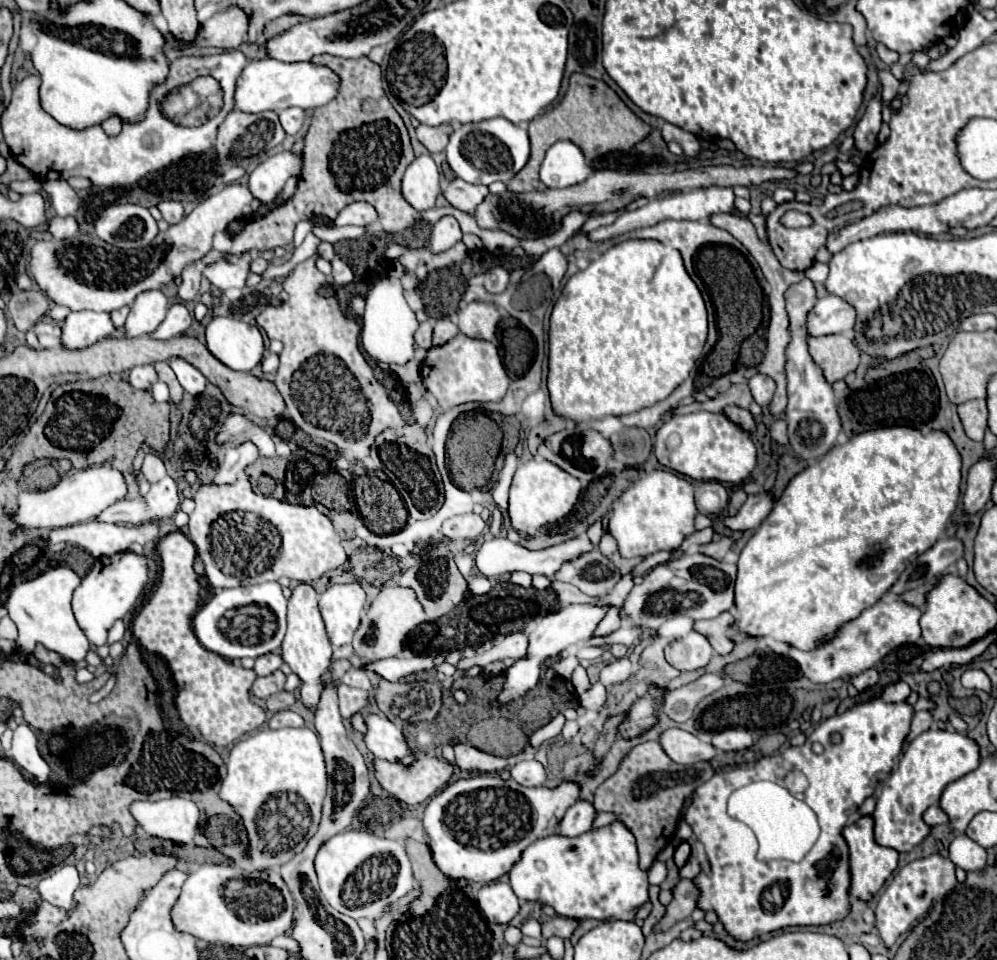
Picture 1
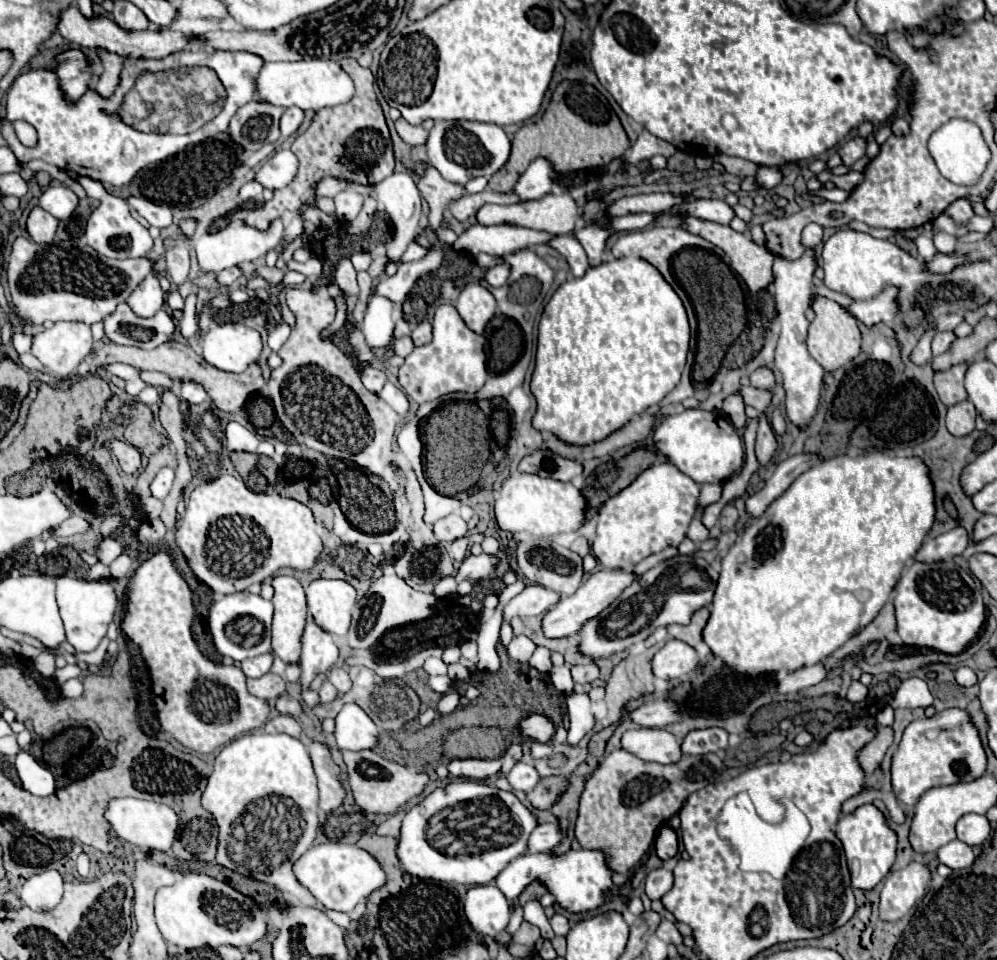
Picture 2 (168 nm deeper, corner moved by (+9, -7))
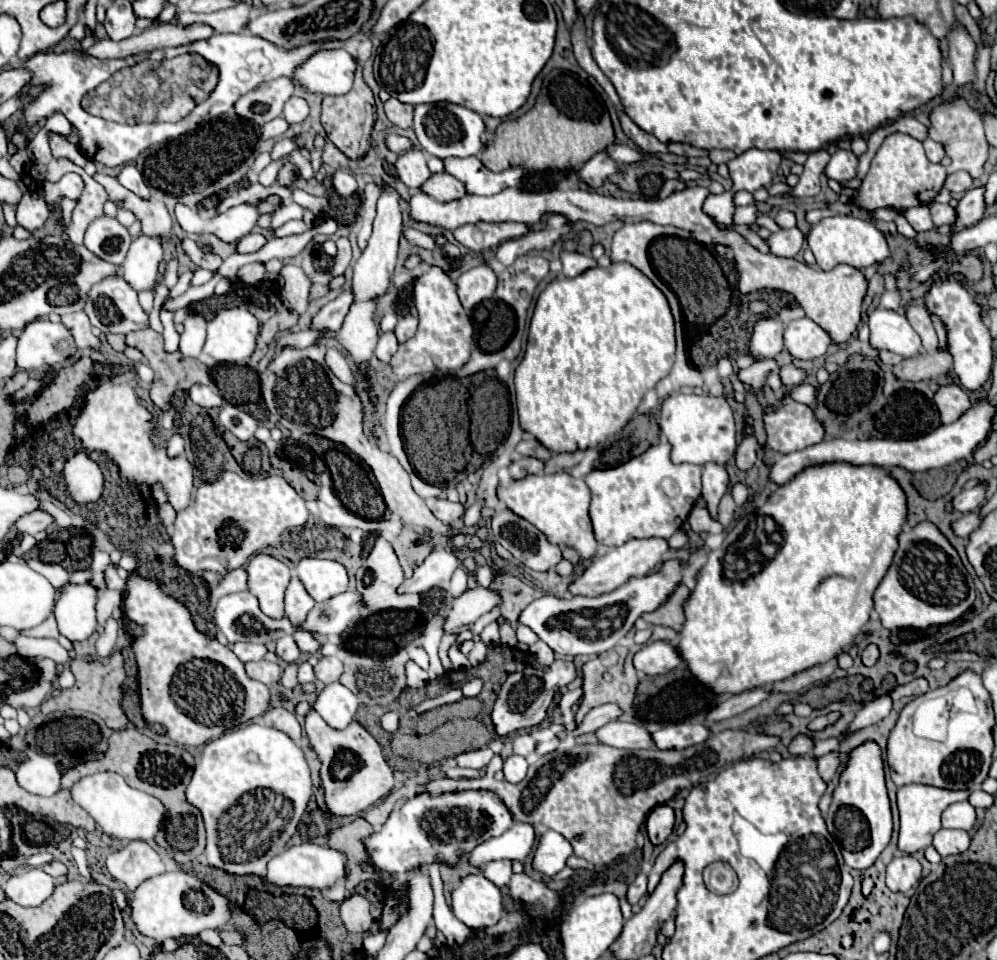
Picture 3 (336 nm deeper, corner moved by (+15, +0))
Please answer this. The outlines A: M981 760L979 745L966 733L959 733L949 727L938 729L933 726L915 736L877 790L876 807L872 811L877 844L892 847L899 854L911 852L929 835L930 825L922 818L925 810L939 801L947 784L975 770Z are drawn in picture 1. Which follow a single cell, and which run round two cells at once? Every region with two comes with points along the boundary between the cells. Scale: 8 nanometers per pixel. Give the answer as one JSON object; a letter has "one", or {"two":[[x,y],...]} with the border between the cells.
{"A":"one"}

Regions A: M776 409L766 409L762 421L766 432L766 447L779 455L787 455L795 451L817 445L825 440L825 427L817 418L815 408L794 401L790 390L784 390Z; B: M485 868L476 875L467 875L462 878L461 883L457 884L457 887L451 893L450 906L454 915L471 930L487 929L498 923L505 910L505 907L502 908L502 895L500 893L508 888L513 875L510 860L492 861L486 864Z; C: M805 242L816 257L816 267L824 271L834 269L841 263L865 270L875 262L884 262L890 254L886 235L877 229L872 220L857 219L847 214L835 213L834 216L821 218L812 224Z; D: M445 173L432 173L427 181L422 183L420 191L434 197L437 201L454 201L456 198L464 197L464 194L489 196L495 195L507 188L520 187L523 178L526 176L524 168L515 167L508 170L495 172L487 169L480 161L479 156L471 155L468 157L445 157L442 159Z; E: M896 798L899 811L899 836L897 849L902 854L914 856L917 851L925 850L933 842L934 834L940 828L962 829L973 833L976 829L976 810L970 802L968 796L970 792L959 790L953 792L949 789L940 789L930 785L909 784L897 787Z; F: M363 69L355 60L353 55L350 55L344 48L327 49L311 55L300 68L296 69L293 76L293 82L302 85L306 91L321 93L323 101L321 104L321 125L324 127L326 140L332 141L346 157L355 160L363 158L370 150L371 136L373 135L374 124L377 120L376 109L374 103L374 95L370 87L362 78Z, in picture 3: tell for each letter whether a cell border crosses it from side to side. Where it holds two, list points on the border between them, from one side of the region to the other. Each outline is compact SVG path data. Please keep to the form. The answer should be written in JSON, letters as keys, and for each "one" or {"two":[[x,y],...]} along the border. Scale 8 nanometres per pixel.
{"A":"one","B":{"two":[[482,871],[488,879],[502,890]]},"C":"one","D":{"two":[[446,172],[452,174],[463,185],[465,193]]},"E":{"two":[[967,800],[952,802],[941,813],[941,827]]},"F":{"two":[[358,64],[352,85],[345,93],[323,96]]}}

